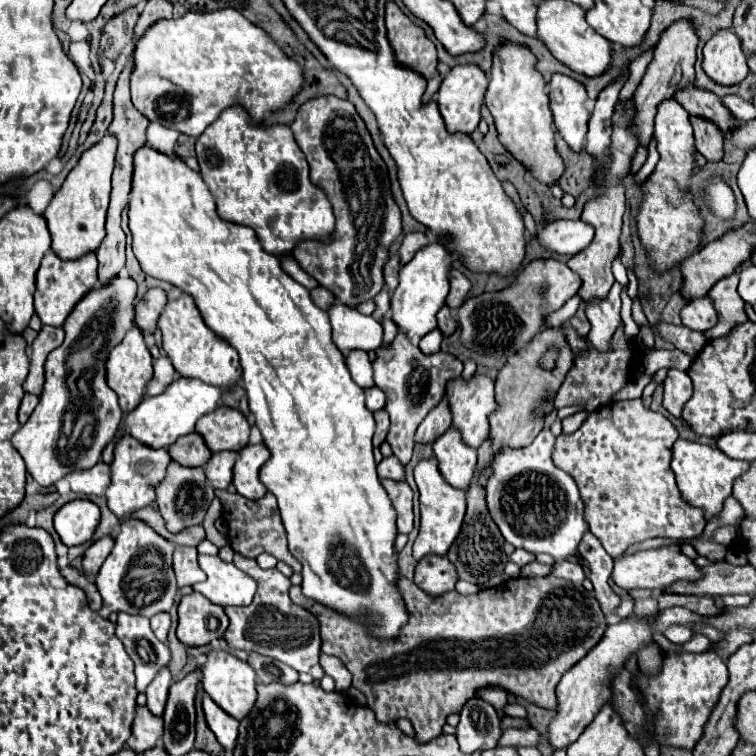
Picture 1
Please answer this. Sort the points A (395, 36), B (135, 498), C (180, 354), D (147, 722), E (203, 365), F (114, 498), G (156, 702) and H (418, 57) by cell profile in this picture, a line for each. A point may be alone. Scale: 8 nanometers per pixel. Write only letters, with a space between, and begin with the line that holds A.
A H
B F
C E
D
G

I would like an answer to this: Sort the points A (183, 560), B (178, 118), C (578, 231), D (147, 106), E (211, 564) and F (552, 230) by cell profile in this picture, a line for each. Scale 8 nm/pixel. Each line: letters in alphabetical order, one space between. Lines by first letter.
A
B D
C F
E

